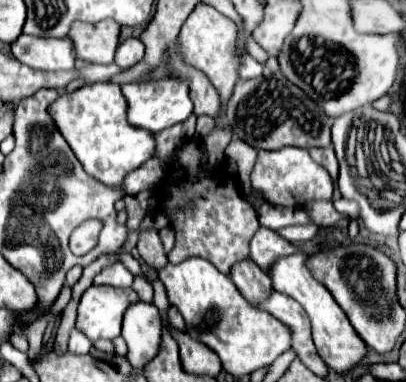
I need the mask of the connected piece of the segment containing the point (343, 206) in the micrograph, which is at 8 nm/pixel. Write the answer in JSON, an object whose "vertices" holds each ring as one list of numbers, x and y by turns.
{"vertices":[[336,199,334,201,334,209,338,211,338,213,346,213,346,215,350,215,350,217,358,217,358,207,356,207,356,203,354,201,348,201,348,199]]}

